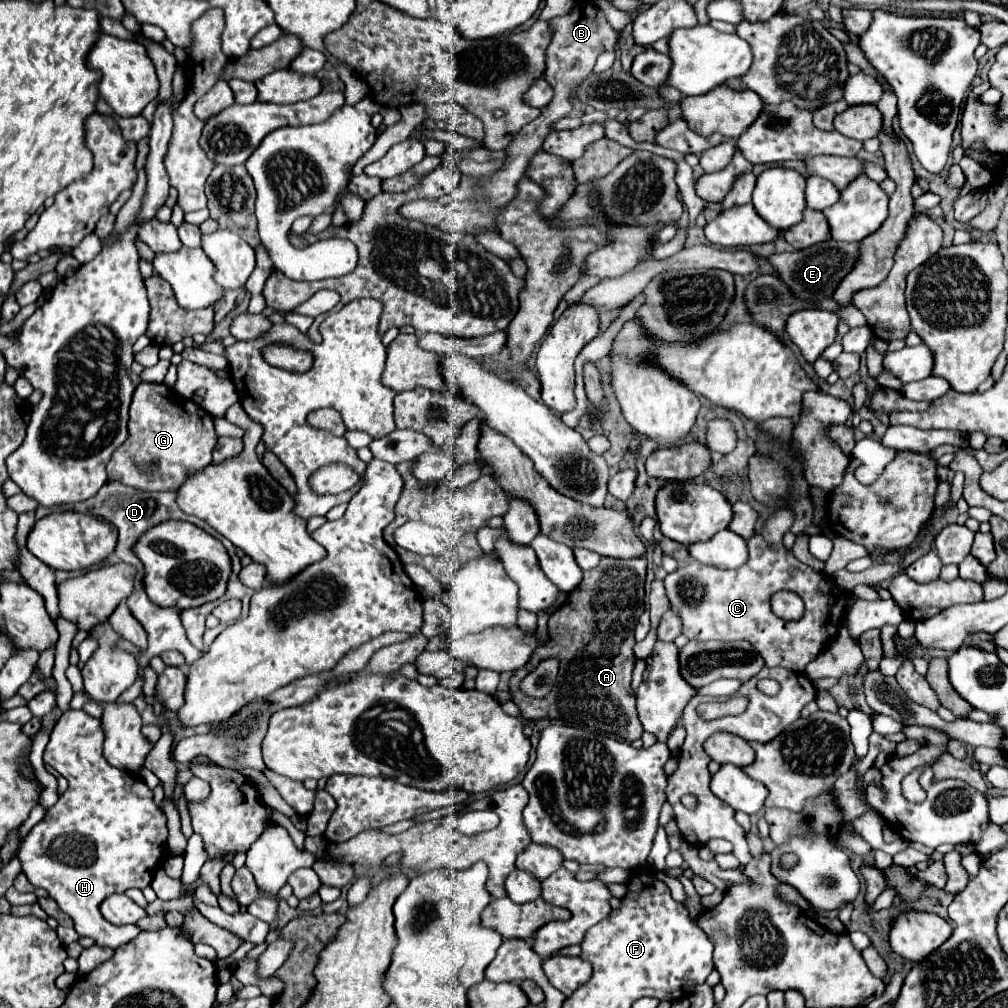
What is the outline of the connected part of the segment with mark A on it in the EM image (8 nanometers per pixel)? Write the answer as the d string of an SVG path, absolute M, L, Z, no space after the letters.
M601 558L599 566L583 572L581 584L549 618L551 642L541 650L535 650L529 660L531 668L535 668L539 660L551 656L561 662L555 688L543 700L529 698L519 692L519 688L511 690L513 702L529 722L551 718L627 742L641 738L643 728L637 718L635 700L627 690L635 664L633 630L639 616L645 612L645 572L645 558Z

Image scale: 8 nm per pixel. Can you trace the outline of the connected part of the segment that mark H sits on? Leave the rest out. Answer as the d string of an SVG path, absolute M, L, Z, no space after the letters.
M67 710L51 732L51 740L45 748L43 760L53 766L61 776L67 778L69 788L59 796L57 804L49 808L45 818L31 828L23 838L17 858L21 860L21 870L29 882L37 888L45 888L49 896L59 904L59 908L69 914L75 922L79 936L95 940L97 946L117 948L133 940L141 930L135 926L113 926L99 912L99 904L107 894L125 892L127 888L145 888L151 884L159 858L163 858L167 842L167 818L153 802L153 792L147 784L129 776L127 772L111 766L103 756L103 726L101 718L89 716L85 710Z

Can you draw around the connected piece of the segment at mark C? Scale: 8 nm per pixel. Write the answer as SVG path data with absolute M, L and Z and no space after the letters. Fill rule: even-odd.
M775 510L763 532L747 540L749 560L737 570L703 566L691 560L667 574L667 598L671 608L681 614L683 634L689 640L747 640L757 648L765 666L783 666L793 672L803 672L805 666L823 652L839 630L845 614L845 596L835 582L811 566L801 564L783 548L781 538L791 524L791 510ZM779 590L791 590L801 596L805 602L805 616L801 620L787 622L771 612L771 596Z

